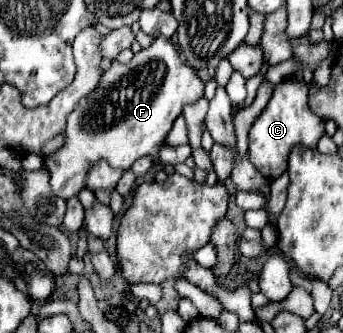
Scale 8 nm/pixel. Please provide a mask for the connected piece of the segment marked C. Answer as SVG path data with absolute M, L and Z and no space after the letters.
M287 78L275 86L267 108L255 118L249 130L249 160L267 180L275 180L287 170L287 158L293 146L303 144L307 148L317 148L323 134L325 122L309 112L307 106L307 84L297 78Z

